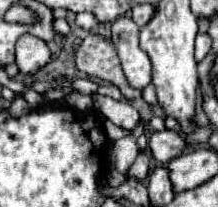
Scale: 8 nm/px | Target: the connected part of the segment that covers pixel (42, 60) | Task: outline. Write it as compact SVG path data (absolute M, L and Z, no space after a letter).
M24 34L16 42L16 66L22 74L36 74L44 64L50 62L50 50L44 40Z

